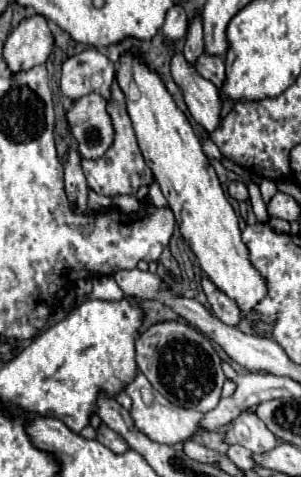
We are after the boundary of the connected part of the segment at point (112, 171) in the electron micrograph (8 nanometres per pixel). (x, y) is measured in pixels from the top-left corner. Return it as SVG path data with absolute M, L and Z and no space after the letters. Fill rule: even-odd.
M113 81L113 85L111 85L111 97L107 101L107 111L109 111L109 117L111 117L113 129L115 129L113 145L107 149L107 153L103 157L93 159L93 161L83 161L83 171L85 171L85 177L87 177L87 185L89 185L89 189L93 189L95 193L105 195L105 197L135 195L141 185L151 183L153 173L151 173L149 165L145 163L143 155L139 151L135 131L131 127L131 119L129 119L127 109L125 109L125 95L123 95L117 81Z

